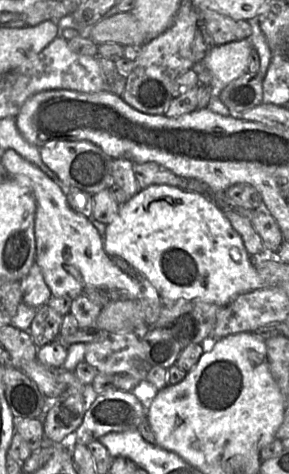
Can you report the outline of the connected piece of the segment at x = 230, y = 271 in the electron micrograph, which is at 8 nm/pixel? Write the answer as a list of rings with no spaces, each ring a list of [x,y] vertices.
[[[151,185],[120,204],[117,217],[107,225],[103,236],[109,256],[119,256],[138,269],[165,302],[199,300],[219,306],[230,304],[243,293],[264,287],[243,239],[223,210],[206,196],[170,185]]]

